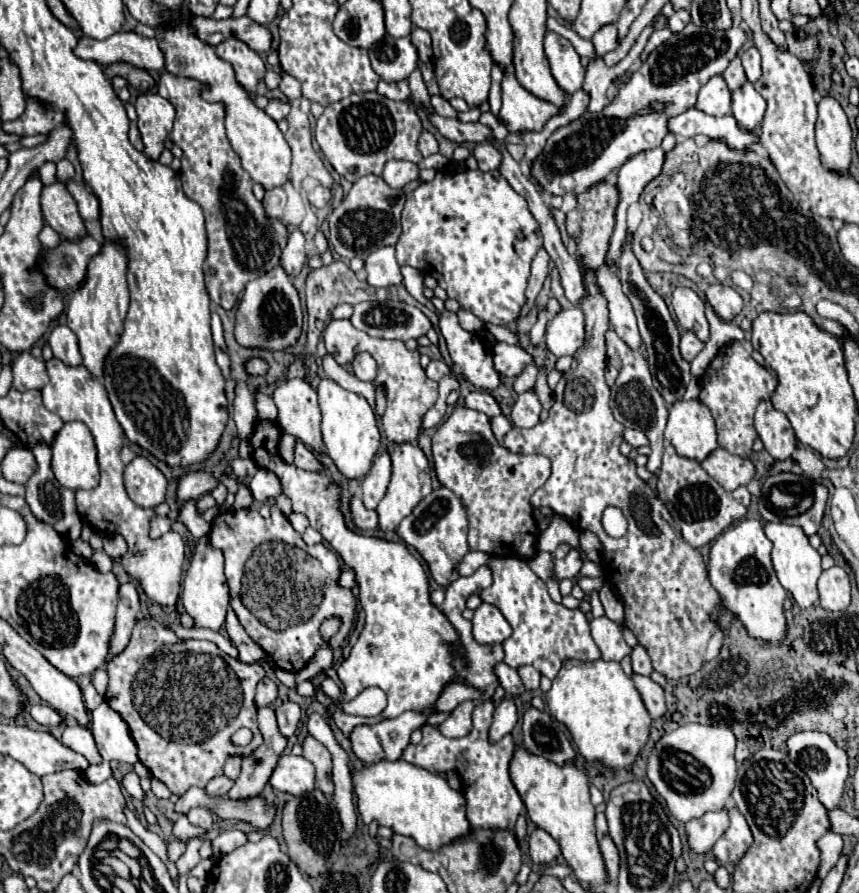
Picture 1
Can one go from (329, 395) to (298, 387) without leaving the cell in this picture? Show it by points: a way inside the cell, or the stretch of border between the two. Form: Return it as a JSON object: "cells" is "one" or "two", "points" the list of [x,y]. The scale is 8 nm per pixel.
{"cells":"two","points":[[316,385],[319,406],[321,409],[321,432],[325,447],[324,451]]}

